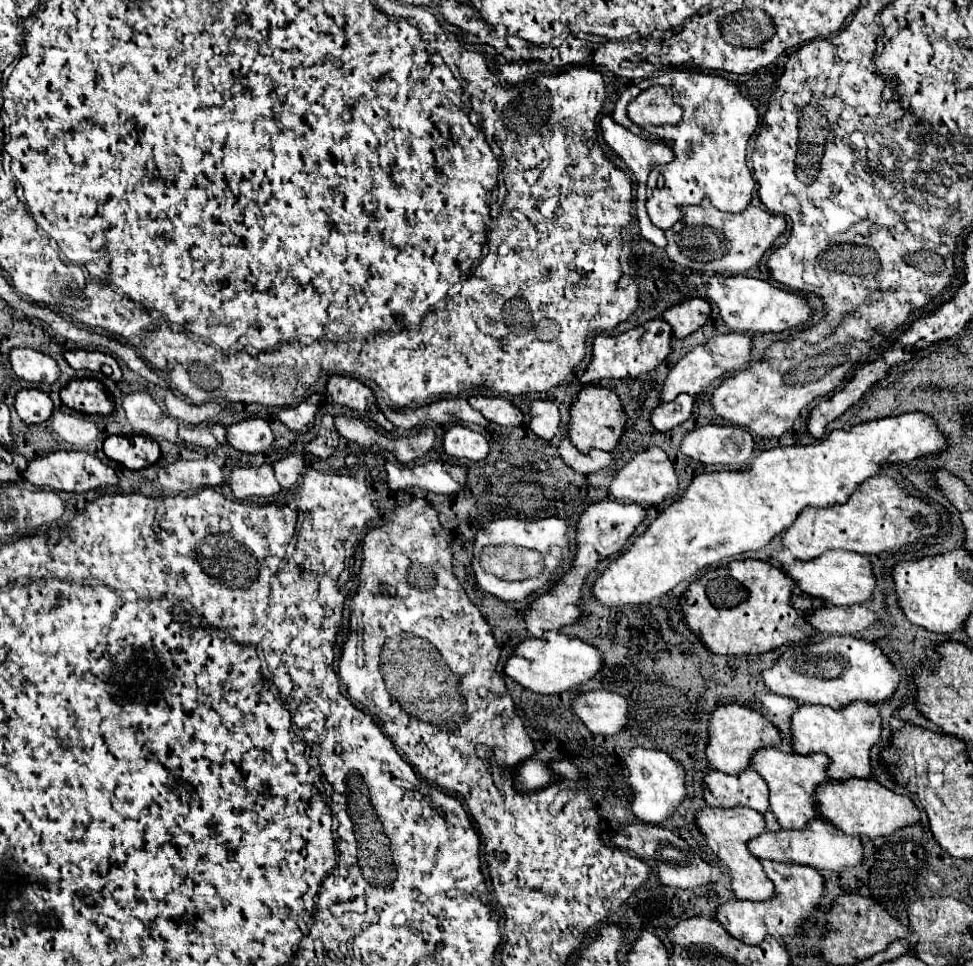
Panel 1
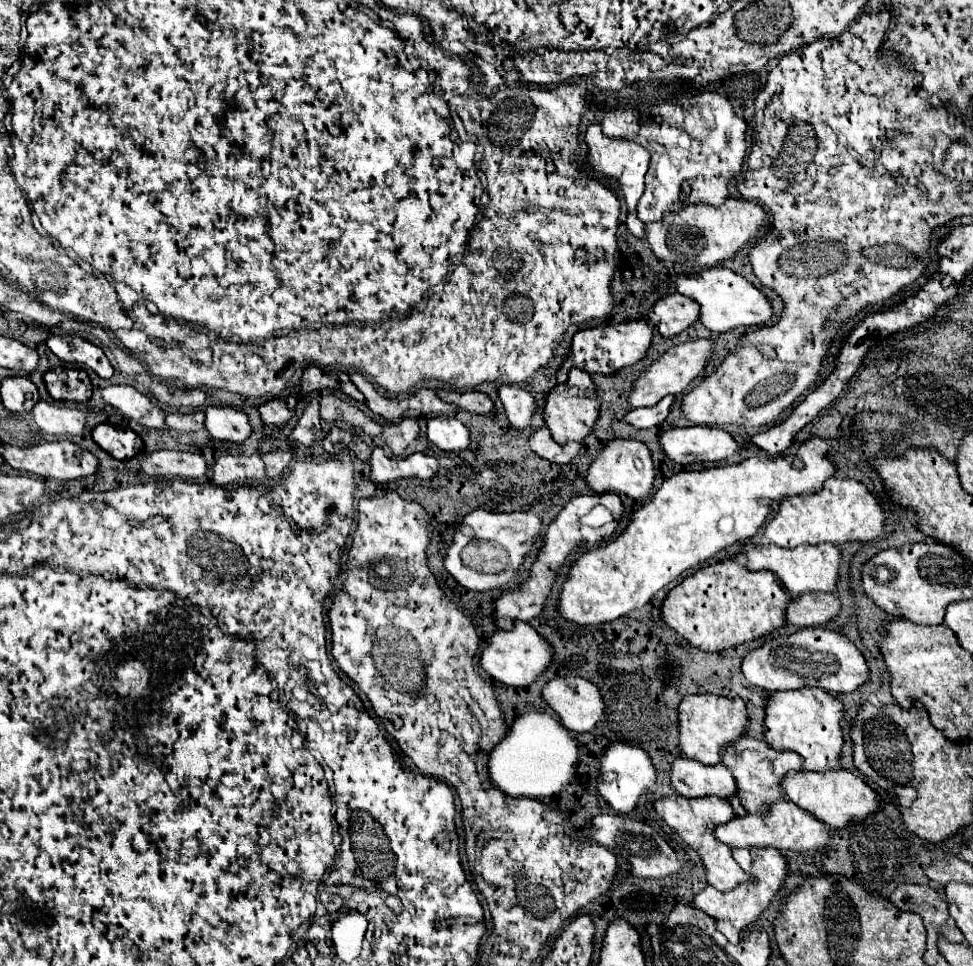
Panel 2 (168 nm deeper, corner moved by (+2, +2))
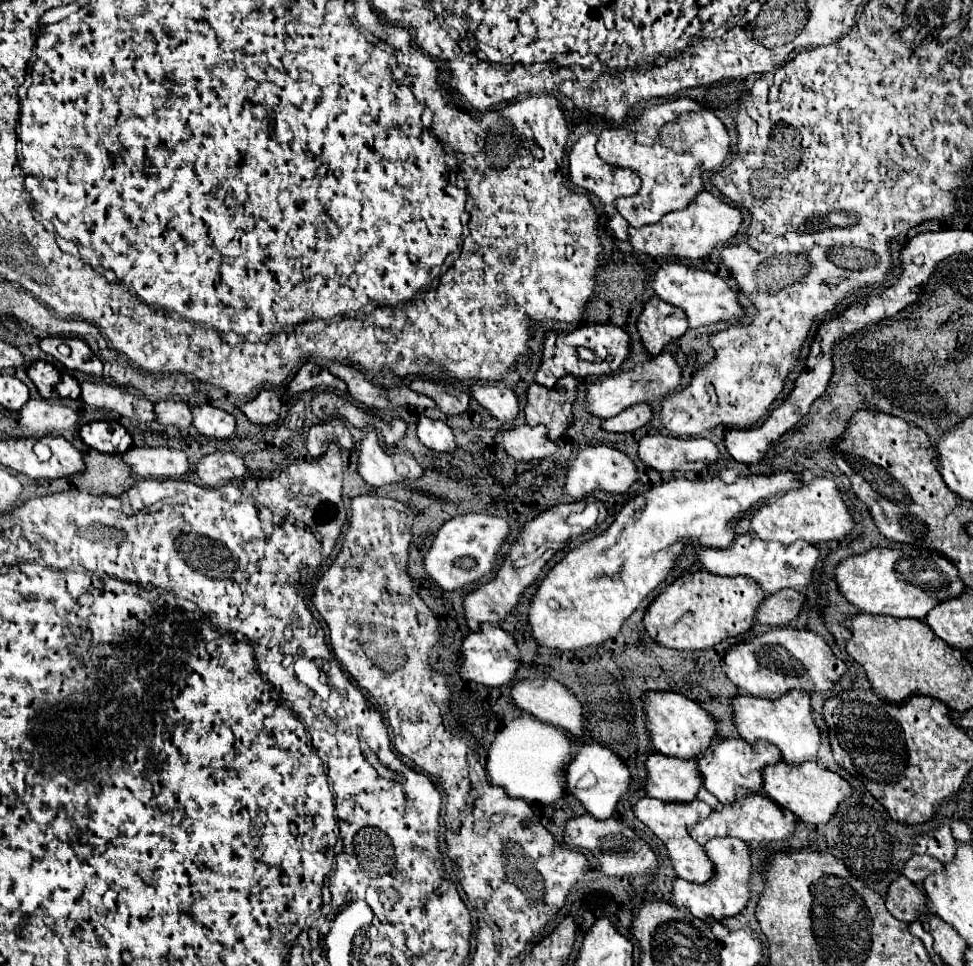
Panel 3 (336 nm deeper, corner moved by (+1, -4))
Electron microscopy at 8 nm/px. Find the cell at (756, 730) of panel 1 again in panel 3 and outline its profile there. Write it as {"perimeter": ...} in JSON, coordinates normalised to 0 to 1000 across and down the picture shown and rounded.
{"perimeter":[[[666,715],[662,717],[660,728],[662,728],[662,738],[664,738],[662,748],[664,748],[666,763],[670,767],[672,777],[684,784],[713,786],[732,769],[738,746],[732,740],[728,740],[715,726],[693,715]]]}

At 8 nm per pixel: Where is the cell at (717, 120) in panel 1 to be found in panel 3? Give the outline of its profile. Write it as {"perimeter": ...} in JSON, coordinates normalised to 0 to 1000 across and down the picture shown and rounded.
{"perimeter":[[[699,100],[664,111],[654,127],[619,136],[613,158],[623,169],[656,179],[660,187],[658,198],[650,204],[633,206],[631,214],[647,235],[662,235],[674,231],[689,218],[707,214],[707,210],[724,196],[721,181],[740,175],[748,163],[750,140],[732,115],[711,102]]]}

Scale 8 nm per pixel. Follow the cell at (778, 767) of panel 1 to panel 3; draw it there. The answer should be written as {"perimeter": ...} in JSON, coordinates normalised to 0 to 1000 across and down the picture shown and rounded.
{"perimeter":[[[734,763],[732,771],[715,784],[719,806],[724,806],[724,817],[730,819],[740,831],[752,831],[754,829],[754,817],[765,815],[773,821],[783,819],[783,796],[791,790],[802,788],[802,777],[793,769],[775,767],[769,769],[761,763]]]}

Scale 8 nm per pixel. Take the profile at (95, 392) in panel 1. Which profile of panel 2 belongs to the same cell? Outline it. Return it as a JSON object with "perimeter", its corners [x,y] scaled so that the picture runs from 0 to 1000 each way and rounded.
{"perimeter":[[[57,380],[44,392],[50,409],[61,415],[89,415],[96,409],[96,399],[85,382]]]}

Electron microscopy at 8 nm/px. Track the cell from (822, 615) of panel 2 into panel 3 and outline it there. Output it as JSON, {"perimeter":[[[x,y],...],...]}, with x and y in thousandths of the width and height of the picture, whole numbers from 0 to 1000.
{"perimeter":[[[806,610],[798,616],[789,616],[777,635],[777,643],[783,647],[800,649],[814,643],[826,624],[826,616],[818,610]]]}

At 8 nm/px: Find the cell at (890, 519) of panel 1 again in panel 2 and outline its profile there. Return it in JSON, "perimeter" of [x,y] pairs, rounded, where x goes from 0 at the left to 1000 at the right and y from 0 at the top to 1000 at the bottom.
{"perimeter":[[[854,494],[848,498],[846,508],[825,510],[805,517],[799,525],[797,535],[788,541],[784,554],[790,562],[797,562],[805,568],[817,568],[823,562],[873,562],[883,560],[891,562],[908,554],[910,548],[910,527],[893,506],[879,496]]]}

